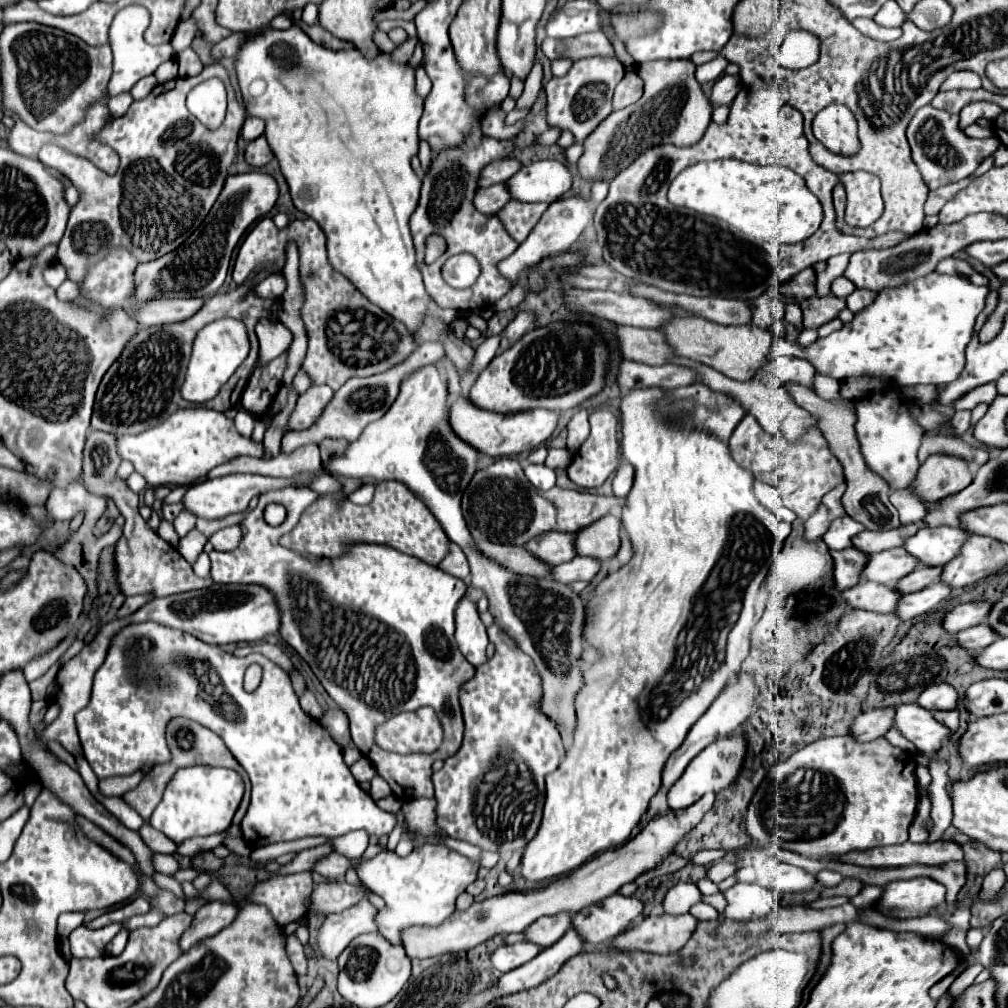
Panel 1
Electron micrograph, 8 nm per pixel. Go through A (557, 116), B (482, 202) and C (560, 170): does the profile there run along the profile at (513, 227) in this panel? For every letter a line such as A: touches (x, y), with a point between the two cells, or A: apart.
A: apart
B: touches (505, 206)
C: touches (530, 202)

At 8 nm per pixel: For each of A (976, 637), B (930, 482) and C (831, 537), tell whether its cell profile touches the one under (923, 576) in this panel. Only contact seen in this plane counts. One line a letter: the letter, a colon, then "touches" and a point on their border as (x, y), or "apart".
A: apart
B: apart
C: apart

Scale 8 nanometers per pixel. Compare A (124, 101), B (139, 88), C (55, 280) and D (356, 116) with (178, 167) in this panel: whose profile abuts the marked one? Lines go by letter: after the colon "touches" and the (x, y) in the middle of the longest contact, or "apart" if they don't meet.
A: touches (125, 112)
B: touches (147, 94)
C: touches (64, 267)
D: touches (245, 107)

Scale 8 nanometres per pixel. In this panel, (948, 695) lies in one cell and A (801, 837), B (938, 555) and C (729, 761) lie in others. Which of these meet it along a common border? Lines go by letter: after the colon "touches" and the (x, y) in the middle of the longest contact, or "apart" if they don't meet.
A: apart
B: apart
C: apart

